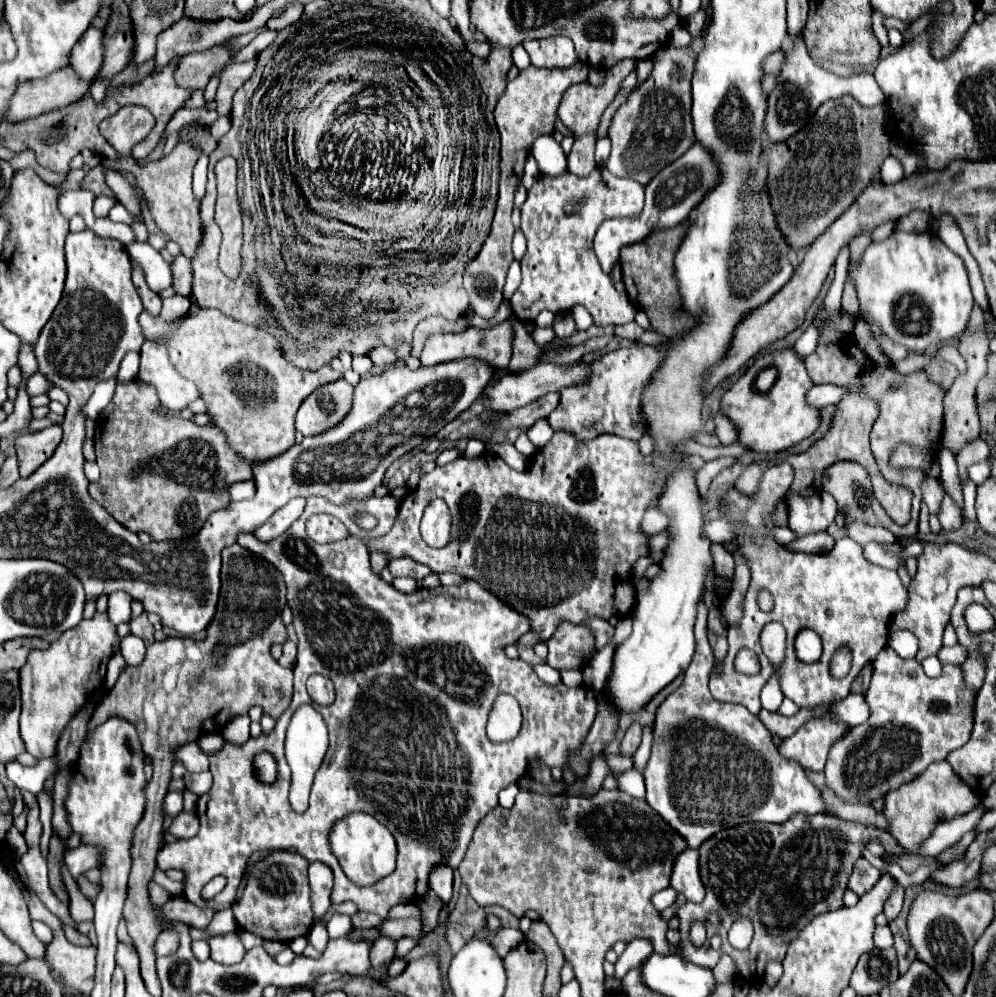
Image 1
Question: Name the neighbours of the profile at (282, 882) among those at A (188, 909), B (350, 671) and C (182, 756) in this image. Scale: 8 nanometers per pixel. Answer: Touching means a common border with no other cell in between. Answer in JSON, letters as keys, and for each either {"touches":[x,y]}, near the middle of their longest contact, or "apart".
{"A":"apart","B":{"touches":[303,856]},"C":"apart"}

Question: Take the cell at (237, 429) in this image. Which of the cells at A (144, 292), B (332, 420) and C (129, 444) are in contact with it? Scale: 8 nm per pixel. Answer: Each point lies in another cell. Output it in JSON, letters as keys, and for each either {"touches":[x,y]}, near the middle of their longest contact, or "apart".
{"A":{"touches":[150,314]},"B":{"touches":[309,395]},"C":{"touches":[229,445]}}

